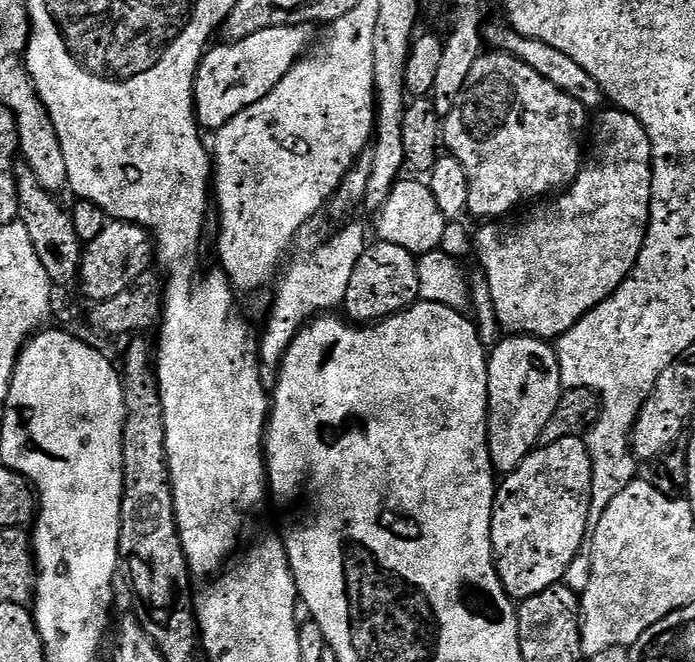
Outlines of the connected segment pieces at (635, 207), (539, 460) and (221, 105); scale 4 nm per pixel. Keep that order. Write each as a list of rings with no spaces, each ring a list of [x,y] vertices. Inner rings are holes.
[[[623,110],[611,111],[612,112],[605,111],[603,115],[605,114],[604,120],[606,123],[616,124],[616,137],[614,137],[613,140],[606,141],[605,144],[593,154],[593,164],[585,163],[577,174],[576,179],[573,180],[567,188],[563,189],[555,198],[529,207],[527,211],[525,211],[529,211],[525,216],[517,215],[515,217],[517,220],[514,221],[512,225],[504,224],[508,222],[484,222],[479,225],[480,229],[474,232],[474,256],[480,259],[480,268],[484,271],[485,281],[483,280],[483,283],[486,285],[490,298],[492,299],[493,310],[496,312],[496,323],[505,333],[535,336],[541,341],[555,341],[566,330],[570,330],[570,326],[574,326],[591,308],[601,304],[608,295],[618,288],[625,277],[632,272],[637,254],[640,252],[641,245],[644,244],[646,228],[646,204],[644,199],[646,189],[650,184],[652,147],[650,146],[648,135],[643,126],[641,126],[634,117],[629,116],[628,113]]]
[[[570,435],[553,444],[545,443],[533,448],[524,461],[499,481],[492,501],[492,556],[499,587],[513,601],[523,602],[542,590],[557,587],[577,559],[580,543],[583,540],[585,543],[590,528],[588,506],[592,491],[592,464],[585,441],[576,439],[580,438]]]
[[[287,24],[258,30],[241,40],[223,42],[217,48],[209,47],[196,68],[196,80],[192,83],[192,102],[201,129],[221,128],[230,118],[266,98],[266,94],[270,94],[270,90],[274,90],[280,79],[309,51],[308,32],[305,25]]]

